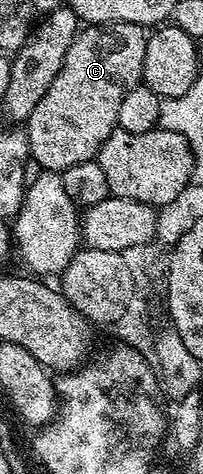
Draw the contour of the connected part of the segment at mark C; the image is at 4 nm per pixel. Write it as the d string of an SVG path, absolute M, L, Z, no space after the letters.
M98 23L77 30L76 40L70 45L70 49L66 49L58 77L54 77L50 89L42 97L42 101L34 105L26 121L28 154L31 159L38 161L43 170L59 173L70 169L70 165L78 165L99 156L100 146L117 130L122 97L126 97L130 89L141 86L147 40L145 28L139 27L137 23Z

